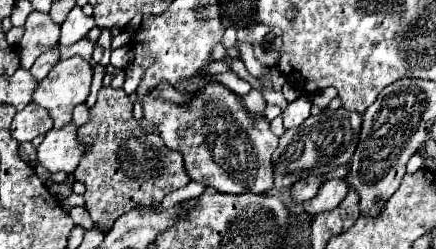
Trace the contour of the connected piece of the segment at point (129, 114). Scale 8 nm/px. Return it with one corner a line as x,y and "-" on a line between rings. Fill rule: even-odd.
101,88
95,106
89,108
89,116
89,122
77,130
85,154
73,174
85,184
85,208
103,230
109,230
117,216
129,212
137,204
155,206
165,194
189,182
183,172
183,156
169,150
157,134
139,126
133,118
133,104
123,90

